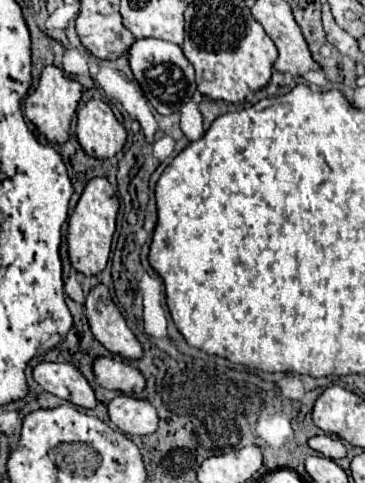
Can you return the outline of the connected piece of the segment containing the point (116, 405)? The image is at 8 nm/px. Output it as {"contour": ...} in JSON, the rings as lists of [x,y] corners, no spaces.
{"contour":[[[120,394],[108,404],[108,418],[126,434],[152,434],[158,428],[156,408],[146,400],[138,400],[126,394]]]}

